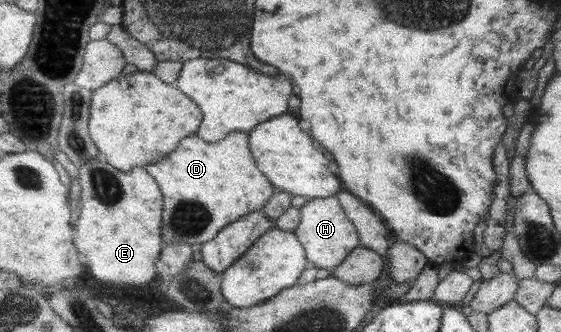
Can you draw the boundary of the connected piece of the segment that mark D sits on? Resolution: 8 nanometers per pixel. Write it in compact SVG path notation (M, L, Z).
M233 132L216 144L202 140L197 134L181 142L170 158L164 158L146 171L158 178L166 194L163 210L165 243L203 244L214 240L218 233L235 224L249 213L261 212L278 189L258 170L250 152L250 135Z

